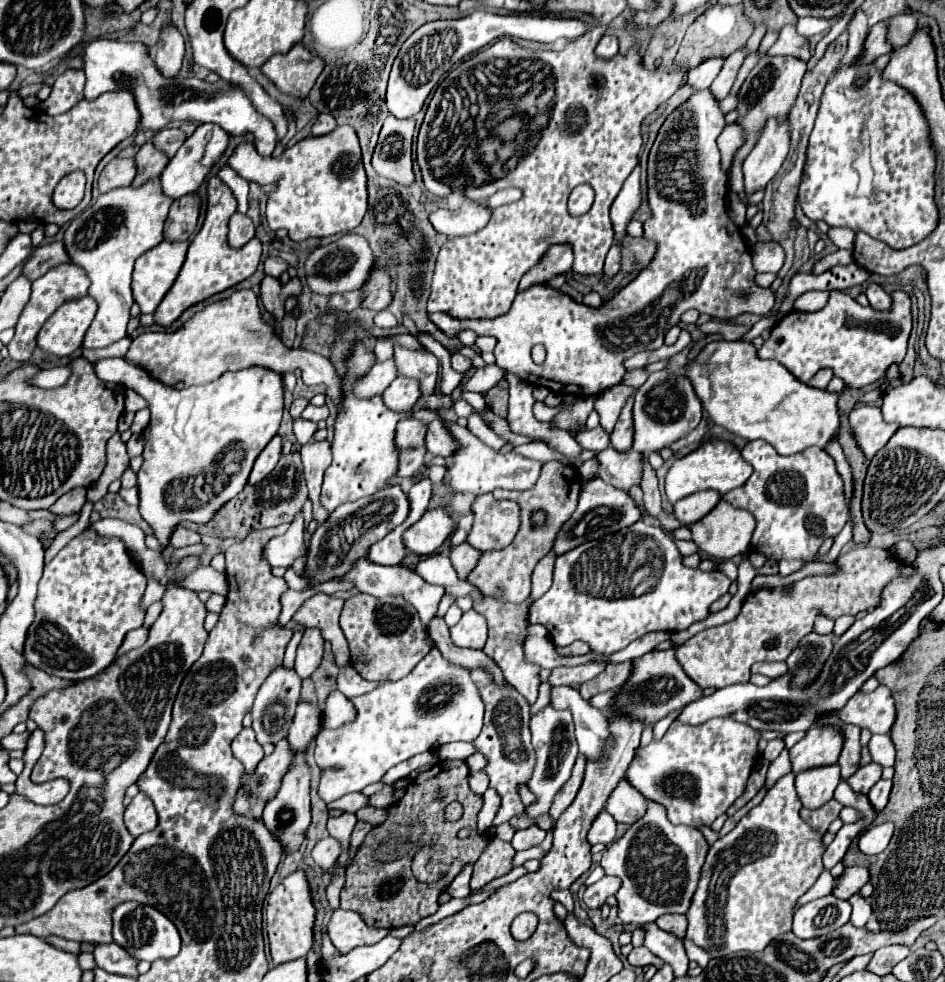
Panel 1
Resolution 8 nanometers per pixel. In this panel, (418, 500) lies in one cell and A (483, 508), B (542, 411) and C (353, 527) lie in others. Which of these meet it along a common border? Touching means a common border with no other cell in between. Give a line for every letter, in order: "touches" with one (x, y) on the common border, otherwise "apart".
A: apart
B: apart
C: touches (408, 507)

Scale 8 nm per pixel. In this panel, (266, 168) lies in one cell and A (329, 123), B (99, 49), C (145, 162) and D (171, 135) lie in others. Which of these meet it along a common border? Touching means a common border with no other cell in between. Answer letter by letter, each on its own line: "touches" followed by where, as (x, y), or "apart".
A: touches (324, 134)
B: touches (258, 153)
C: apart
D: apart

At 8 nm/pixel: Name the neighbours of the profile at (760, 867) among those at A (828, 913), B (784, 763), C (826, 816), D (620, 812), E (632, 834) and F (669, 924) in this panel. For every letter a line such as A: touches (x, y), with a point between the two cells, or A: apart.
A: touches (792, 920)
B: touches (778, 780)
C: touches (808, 822)
D: apart
E: touches (698, 881)
F: touches (687, 926)

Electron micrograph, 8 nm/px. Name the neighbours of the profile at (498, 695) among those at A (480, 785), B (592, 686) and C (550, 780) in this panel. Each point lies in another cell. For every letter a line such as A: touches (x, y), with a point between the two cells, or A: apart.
A: touches (487, 776)
B: apart
C: touches (533, 748)

